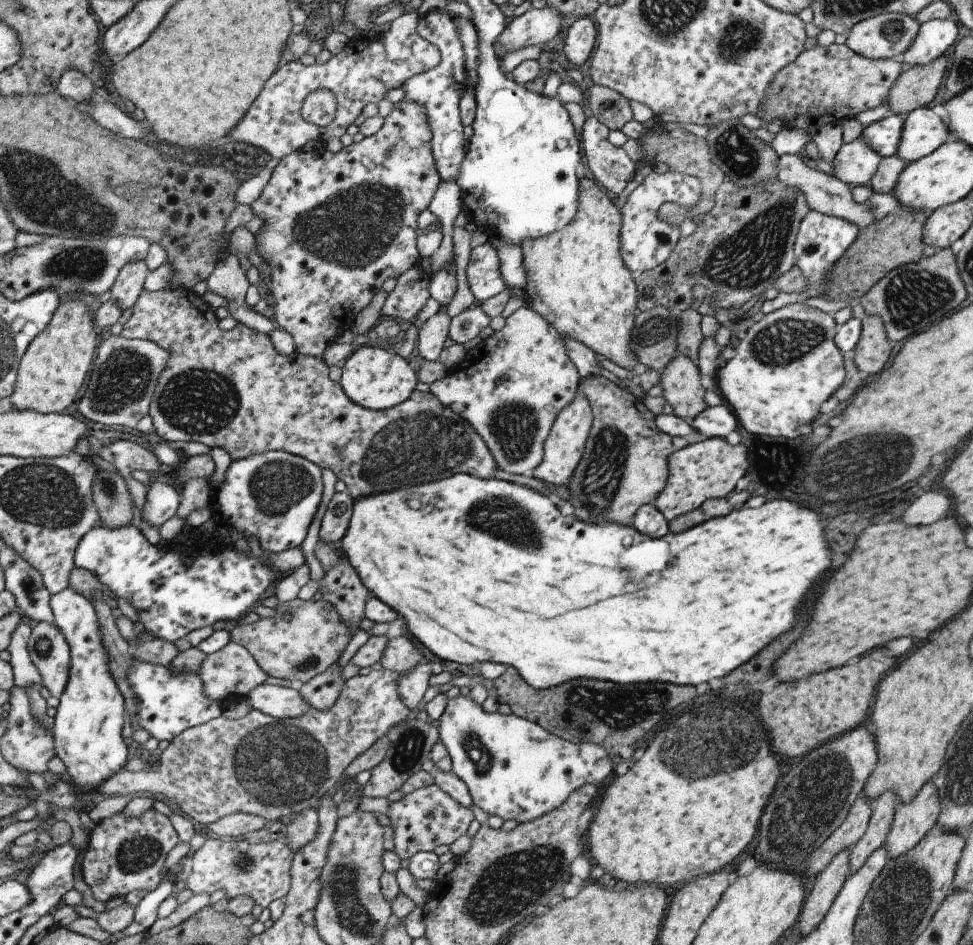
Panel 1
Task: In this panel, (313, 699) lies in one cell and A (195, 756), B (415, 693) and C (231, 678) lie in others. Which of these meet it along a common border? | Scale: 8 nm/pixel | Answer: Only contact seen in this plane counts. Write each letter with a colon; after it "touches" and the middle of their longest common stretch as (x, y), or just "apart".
A: touches (334, 701)
B: apart
C: apart

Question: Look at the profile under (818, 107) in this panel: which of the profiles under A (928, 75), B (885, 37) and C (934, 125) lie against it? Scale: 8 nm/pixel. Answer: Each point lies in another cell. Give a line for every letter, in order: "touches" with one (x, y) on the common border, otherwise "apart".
A: touches (892, 85)
B: touches (868, 57)
C: apart

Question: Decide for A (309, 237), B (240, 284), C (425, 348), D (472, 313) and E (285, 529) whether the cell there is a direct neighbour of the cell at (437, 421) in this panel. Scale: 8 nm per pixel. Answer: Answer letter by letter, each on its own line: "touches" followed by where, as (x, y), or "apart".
A: touches (305, 354)
B: touches (252, 329)
C: apart
D: apart
E: touches (282, 451)

